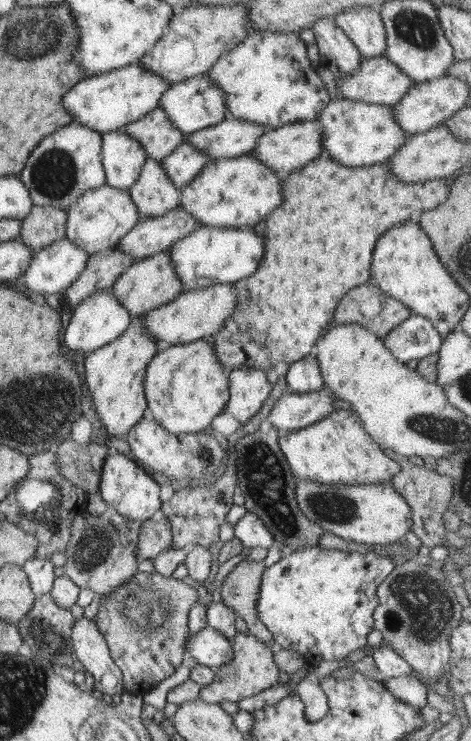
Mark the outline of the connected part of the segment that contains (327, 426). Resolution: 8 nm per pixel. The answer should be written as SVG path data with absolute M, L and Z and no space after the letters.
M338 409L296 431L279 433L279 448L296 480L328 484L378 484L391 480L401 467L364 431L356 412Z

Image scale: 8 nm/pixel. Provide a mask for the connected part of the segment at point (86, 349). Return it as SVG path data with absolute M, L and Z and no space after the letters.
M110 289L100 290L86 300L82 300L76 308L73 309L72 317L68 322L68 328L63 332L62 343L71 353L84 354L85 357L96 350L111 344L117 340L131 324L132 316L126 311L126 308L114 298Z

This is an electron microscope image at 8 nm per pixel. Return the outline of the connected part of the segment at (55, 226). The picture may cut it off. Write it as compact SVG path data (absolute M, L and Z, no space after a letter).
M33 205L32 210L22 220L18 239L35 252L40 251L67 236L67 218L67 209Z

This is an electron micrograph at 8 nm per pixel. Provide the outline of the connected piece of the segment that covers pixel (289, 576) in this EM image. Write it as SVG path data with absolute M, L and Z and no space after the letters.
M319 545L310 546L304 548L304 550L296 550L296 552L286 551L282 558L272 564L265 567L262 573L262 580L260 585L260 591L258 596L258 618L264 622L264 626L272 633L275 642L278 642L280 647L284 649L285 656L288 656L292 651L296 650L305 658L312 659L313 664L320 662L319 660L340 660L345 659L350 652L359 651L360 649L368 648L368 642L366 638L370 631L374 628L374 611L378 606L379 597L377 591L379 584L394 570L395 560L388 560L388 557L384 558L384 554L378 556L378 552L369 552L362 554L357 551L341 551L338 549L324 549Z

